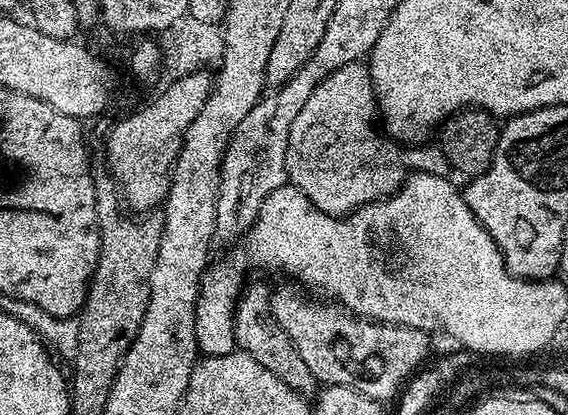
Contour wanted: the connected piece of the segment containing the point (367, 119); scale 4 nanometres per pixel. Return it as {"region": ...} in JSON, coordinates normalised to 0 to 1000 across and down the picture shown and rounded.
{"region":[[[641,152],[604,159],[569,198],[562,198],[562,207],[555,207],[548,236],[540,236],[533,265],[526,265],[519,294],[512,301],[505,352],[507,441],[526,455],[555,499],[579,496],[576,482],[597,482],[597,492],[590,496],[618,496],[625,504],[697,463],[713,441],[715,424],[729,414],[757,414],[768,424],[783,424],[792,412],[790,393],[785,390],[775,354],[708,352],[680,333],[660,296],[664,277],[664,241],[657,234],[650,169]]]}

